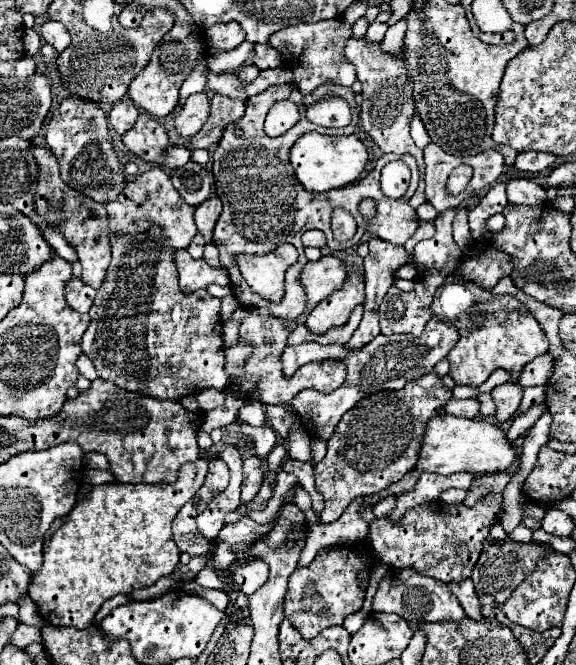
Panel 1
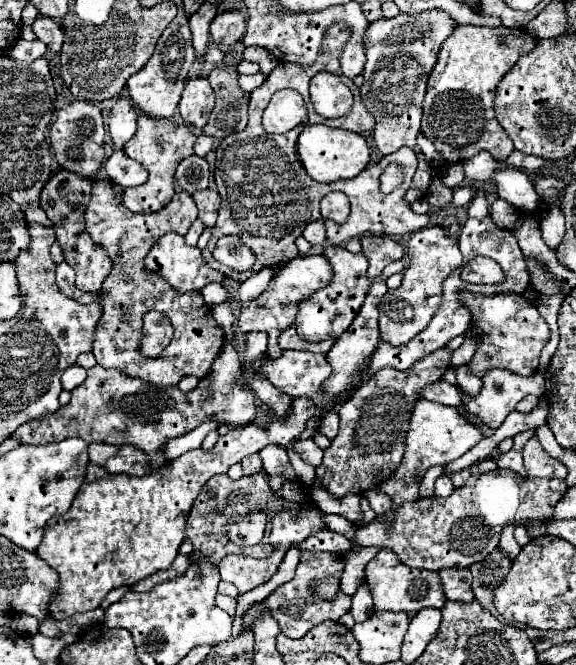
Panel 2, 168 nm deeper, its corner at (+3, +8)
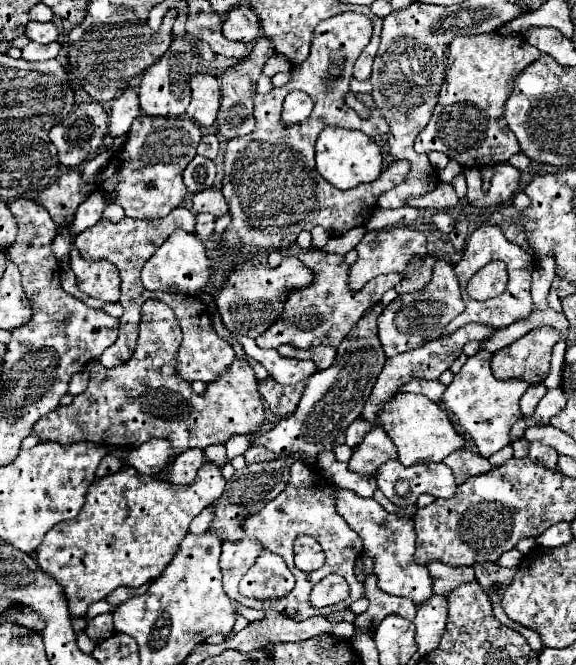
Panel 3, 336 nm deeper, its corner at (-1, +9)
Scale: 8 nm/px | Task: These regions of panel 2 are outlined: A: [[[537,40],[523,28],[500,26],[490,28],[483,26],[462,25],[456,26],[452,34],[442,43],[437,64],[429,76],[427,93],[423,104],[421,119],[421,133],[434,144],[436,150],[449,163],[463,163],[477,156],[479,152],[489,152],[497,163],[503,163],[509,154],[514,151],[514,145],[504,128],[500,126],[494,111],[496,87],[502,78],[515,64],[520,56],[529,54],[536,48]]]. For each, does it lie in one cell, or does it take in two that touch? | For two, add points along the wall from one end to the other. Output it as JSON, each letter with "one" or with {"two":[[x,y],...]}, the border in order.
{"A":"one"}

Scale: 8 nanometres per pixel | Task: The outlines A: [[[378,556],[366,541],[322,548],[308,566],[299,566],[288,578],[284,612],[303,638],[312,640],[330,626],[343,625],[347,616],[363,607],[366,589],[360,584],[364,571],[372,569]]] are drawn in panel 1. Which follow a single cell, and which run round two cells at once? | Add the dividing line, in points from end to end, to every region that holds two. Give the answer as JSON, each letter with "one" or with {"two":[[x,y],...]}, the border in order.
{"A":"one"}

